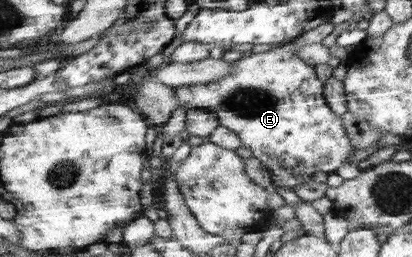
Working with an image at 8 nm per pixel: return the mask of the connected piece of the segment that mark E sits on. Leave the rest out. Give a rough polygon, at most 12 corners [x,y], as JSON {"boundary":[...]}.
{"boundary":[[328,22],[241,57],[208,85],[208,109],[294,191],[356,151],[316,69],[294,53]]}

